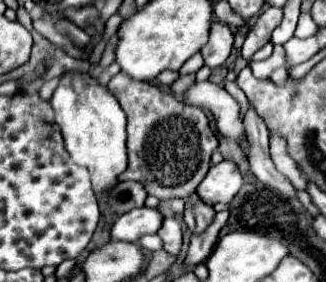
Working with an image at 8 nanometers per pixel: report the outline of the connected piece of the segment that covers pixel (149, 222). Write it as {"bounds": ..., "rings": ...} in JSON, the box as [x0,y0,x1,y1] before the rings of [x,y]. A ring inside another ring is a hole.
{"bounds":[109,207,163,243],"rings":[[[141,207],[141,209],[131,209],[129,213],[117,217],[113,221],[109,233],[111,233],[111,239],[115,239],[115,241],[135,243],[143,235],[157,233],[161,223],[163,223],[163,217],[157,209]]]}

